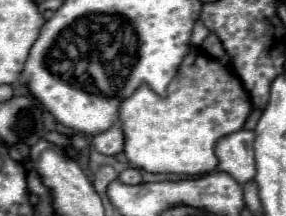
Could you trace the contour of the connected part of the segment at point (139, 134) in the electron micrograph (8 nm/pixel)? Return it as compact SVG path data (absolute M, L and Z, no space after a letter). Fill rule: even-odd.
M190 53L174 81L168 95L160 97L150 87L142 85L120 105L120 121L124 125L124 153L132 167L150 173L176 173L176 175L202 175L218 167L214 145L218 137L236 133L244 127L252 103L238 77L218 61ZM202 85L228 85L228 87L202 87Z

